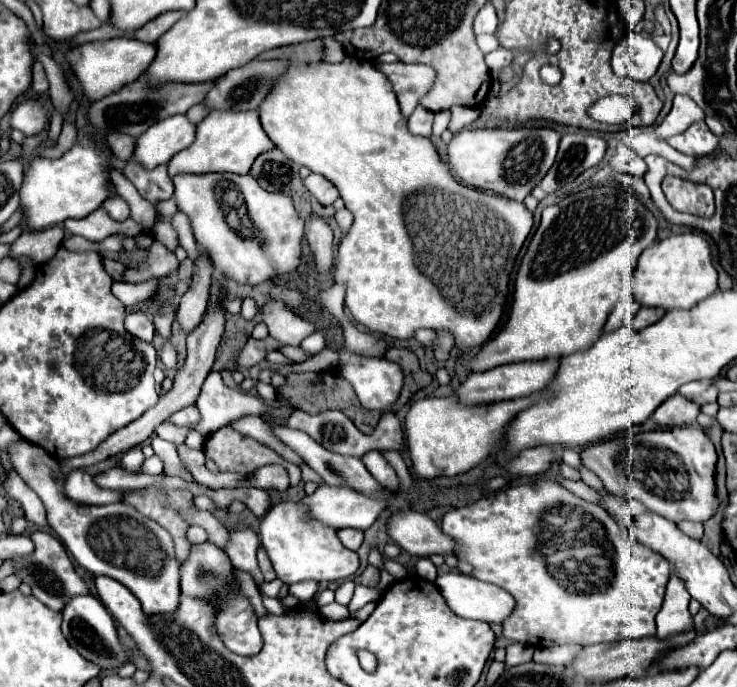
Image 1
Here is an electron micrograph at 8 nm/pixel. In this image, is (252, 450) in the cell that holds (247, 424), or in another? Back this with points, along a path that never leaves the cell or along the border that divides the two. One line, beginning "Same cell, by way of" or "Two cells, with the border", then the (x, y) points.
Two cells, with the border (229, 424), (238, 433), (252, 437), (252, 439), (259, 441), (262, 445), (271, 447), (286, 461), (298, 466)

